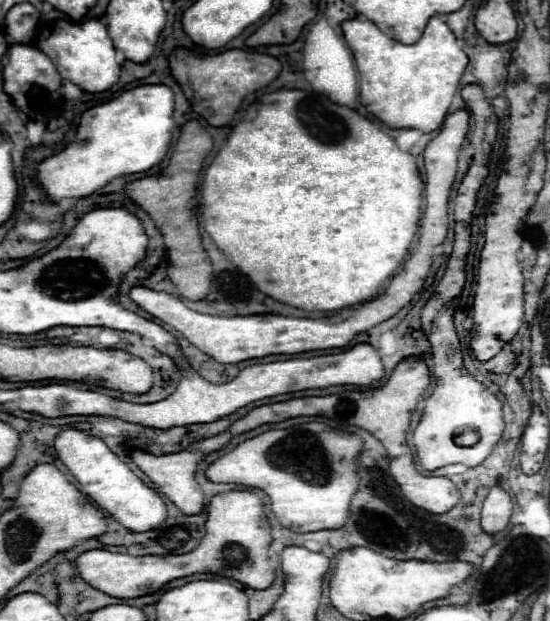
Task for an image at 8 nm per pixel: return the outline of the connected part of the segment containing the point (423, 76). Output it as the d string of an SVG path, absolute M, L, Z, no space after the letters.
M360 17L344 21L342 31L360 71L360 101L368 107L366 111L390 129L410 127L424 133L440 129L468 65L468 57L460 49L444 17L432 17L424 35L414 45L404 45L386 37L372 21Z

